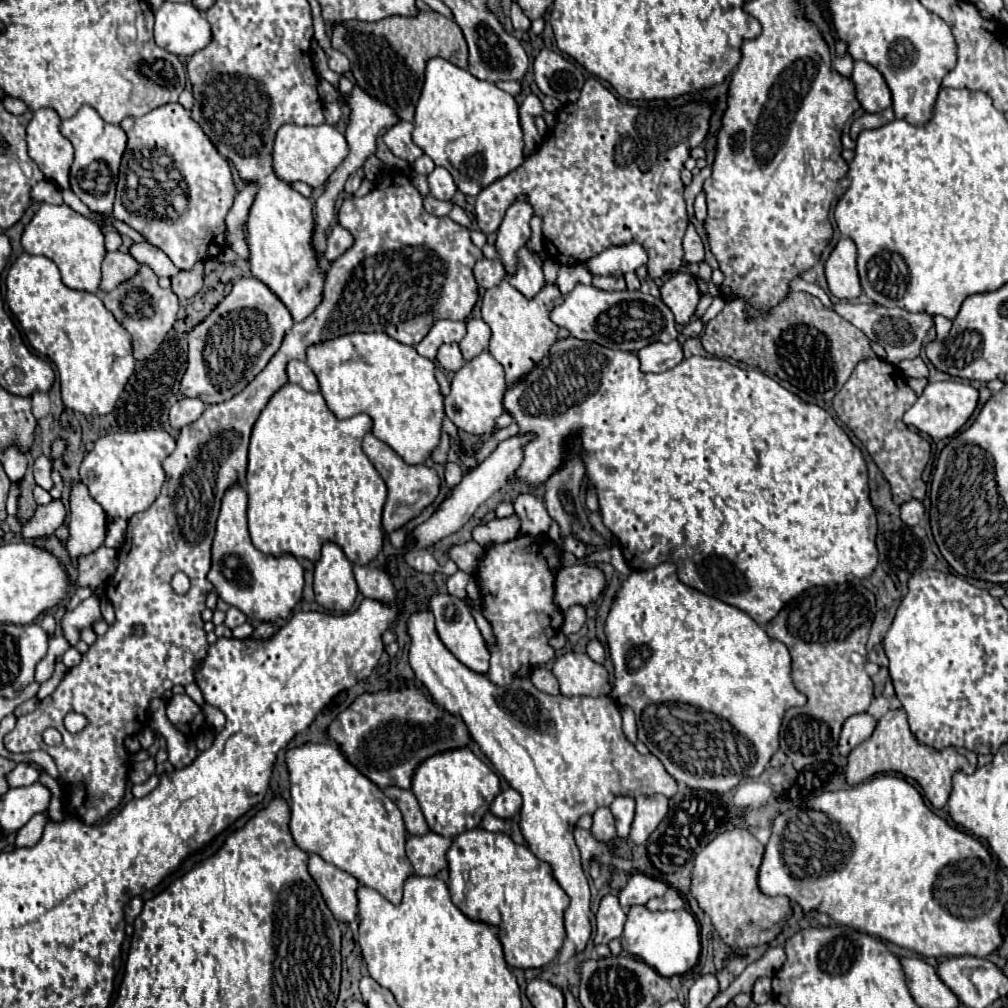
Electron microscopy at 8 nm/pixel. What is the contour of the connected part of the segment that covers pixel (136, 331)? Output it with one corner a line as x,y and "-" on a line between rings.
144,263
140,265
138,273
132,279
120,283
114,291
104,293
102,301
104,301
106,309
116,317
116,321
120,325
124,325
124,329
132,335
134,357
138,361
148,359
158,349
158,345
162,343
166,333
172,329
172,325
176,323
178,297
174,295
172,289
162,289
158,285
158,277
154,275
154,271

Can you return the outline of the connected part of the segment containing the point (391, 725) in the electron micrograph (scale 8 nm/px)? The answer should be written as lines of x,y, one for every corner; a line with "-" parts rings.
412,683
402,689
388,689
376,695
358,697
328,729
334,743
340,745
352,765
356,765
380,789
396,785
410,789
414,767
428,755
444,749
464,747
470,743
470,733
462,719
428,701

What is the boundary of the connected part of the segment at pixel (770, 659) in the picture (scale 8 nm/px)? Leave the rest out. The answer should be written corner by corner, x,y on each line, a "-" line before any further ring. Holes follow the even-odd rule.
672,563
634,571
626,577
612,601
604,633
614,665
612,699
634,709
638,739
646,743
650,753
664,763
676,781
692,789
728,793
744,779
758,777
778,749
786,709
806,703
806,697
790,679
790,653
786,645
768,637
738,607
684,585
-
634,687
642,689
638,697
632,697

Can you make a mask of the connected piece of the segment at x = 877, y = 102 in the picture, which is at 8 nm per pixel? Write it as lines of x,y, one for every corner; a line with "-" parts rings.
856,61
850,79
856,87
856,99
866,113
880,113
892,105
890,91
882,75
868,63

